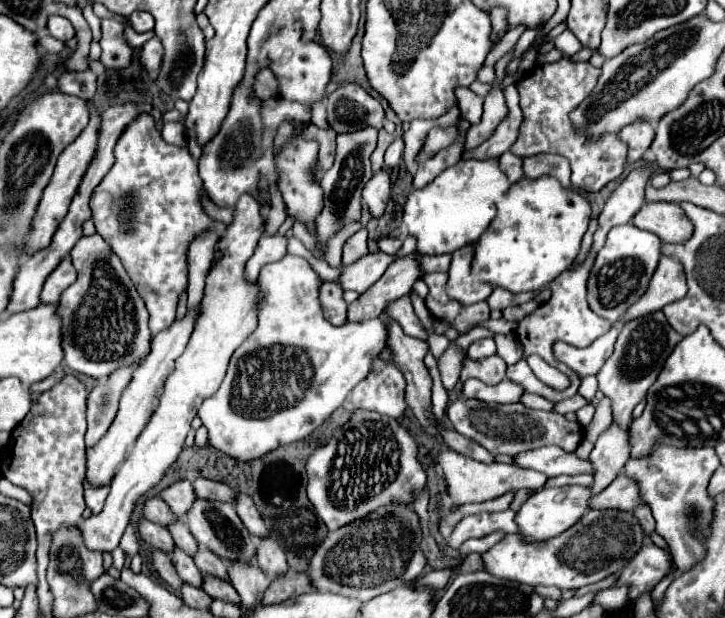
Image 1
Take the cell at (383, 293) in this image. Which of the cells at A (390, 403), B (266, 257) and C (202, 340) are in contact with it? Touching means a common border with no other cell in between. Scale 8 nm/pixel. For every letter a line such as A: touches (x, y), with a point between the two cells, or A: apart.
A: apart
B: apart
C: apart

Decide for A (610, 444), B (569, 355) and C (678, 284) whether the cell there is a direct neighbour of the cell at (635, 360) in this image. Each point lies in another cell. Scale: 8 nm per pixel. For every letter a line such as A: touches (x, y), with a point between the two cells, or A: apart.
A: touches (619, 427)
B: touches (612, 352)
C: touches (640, 317)

